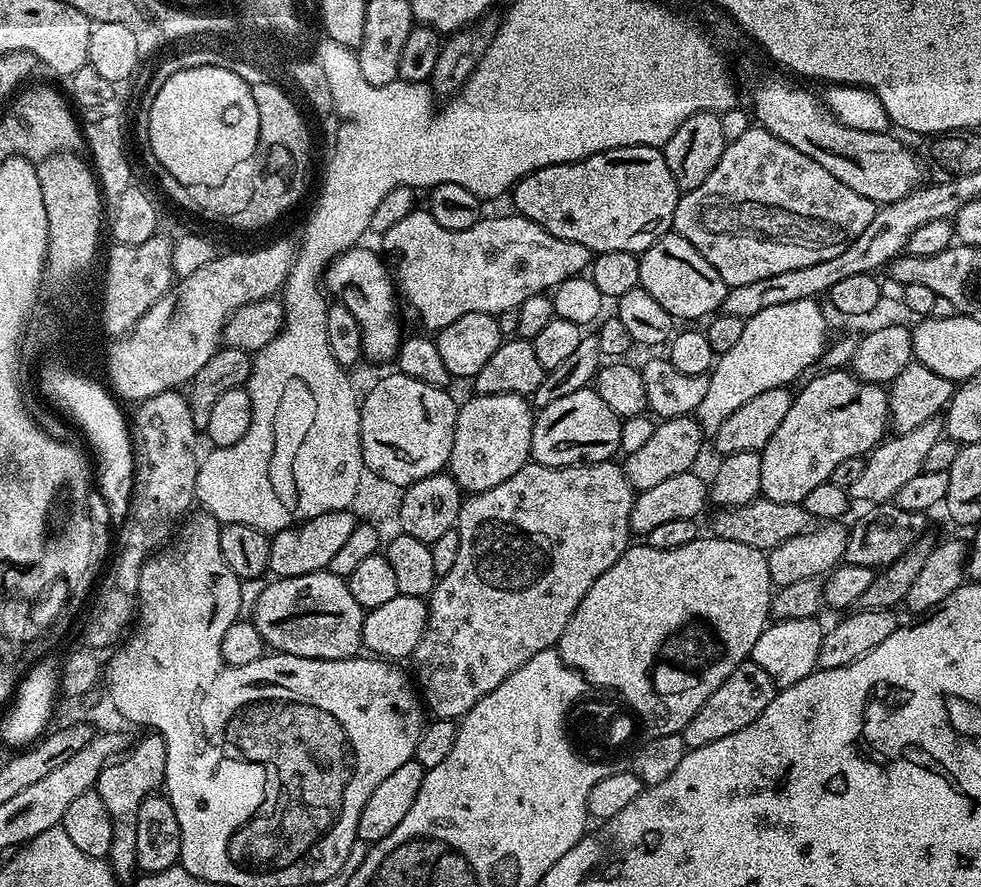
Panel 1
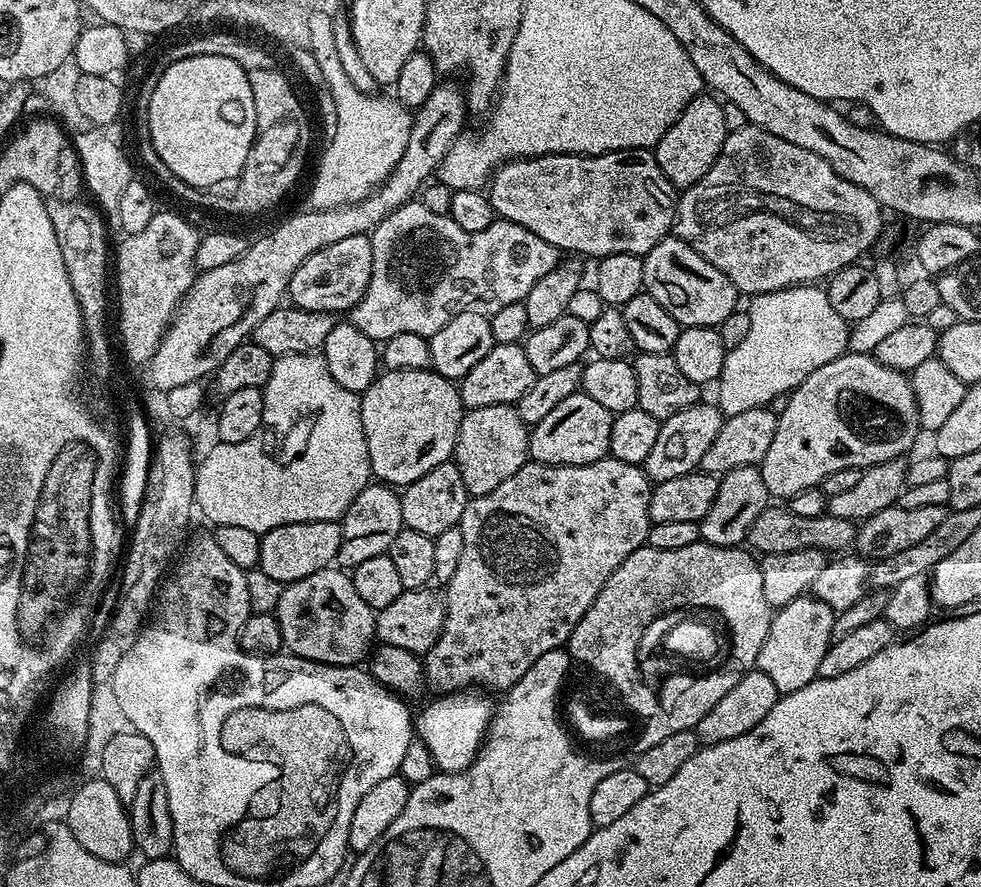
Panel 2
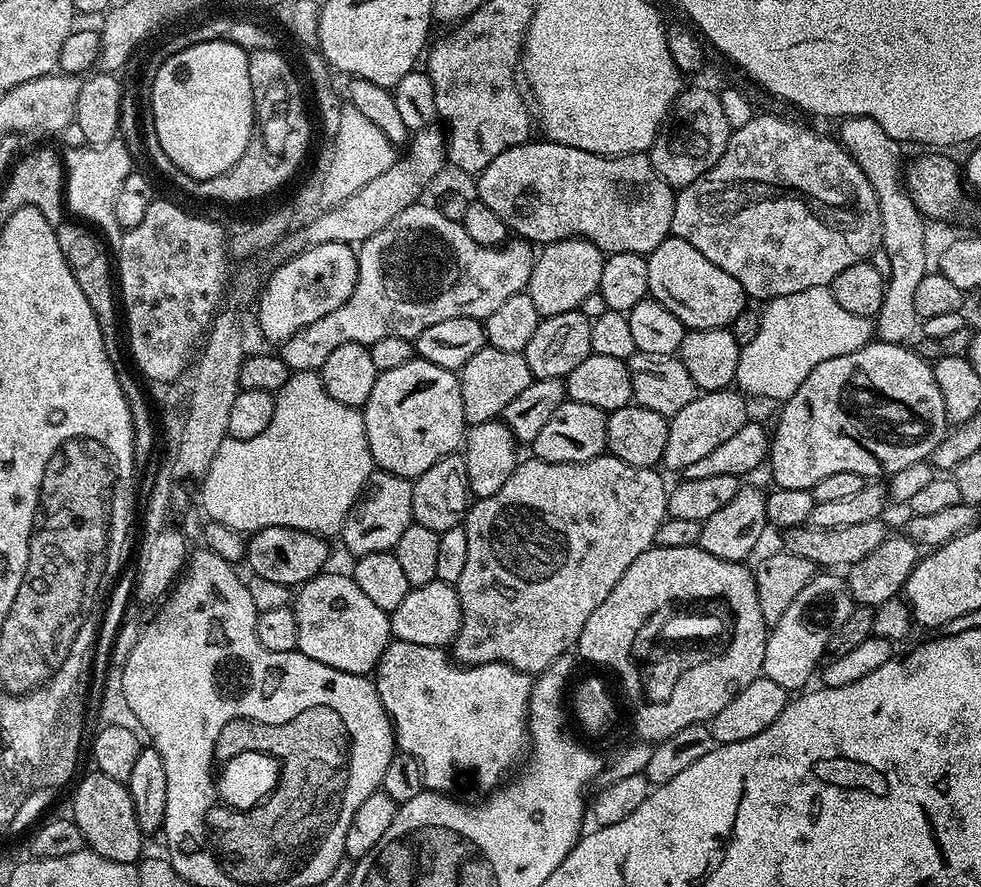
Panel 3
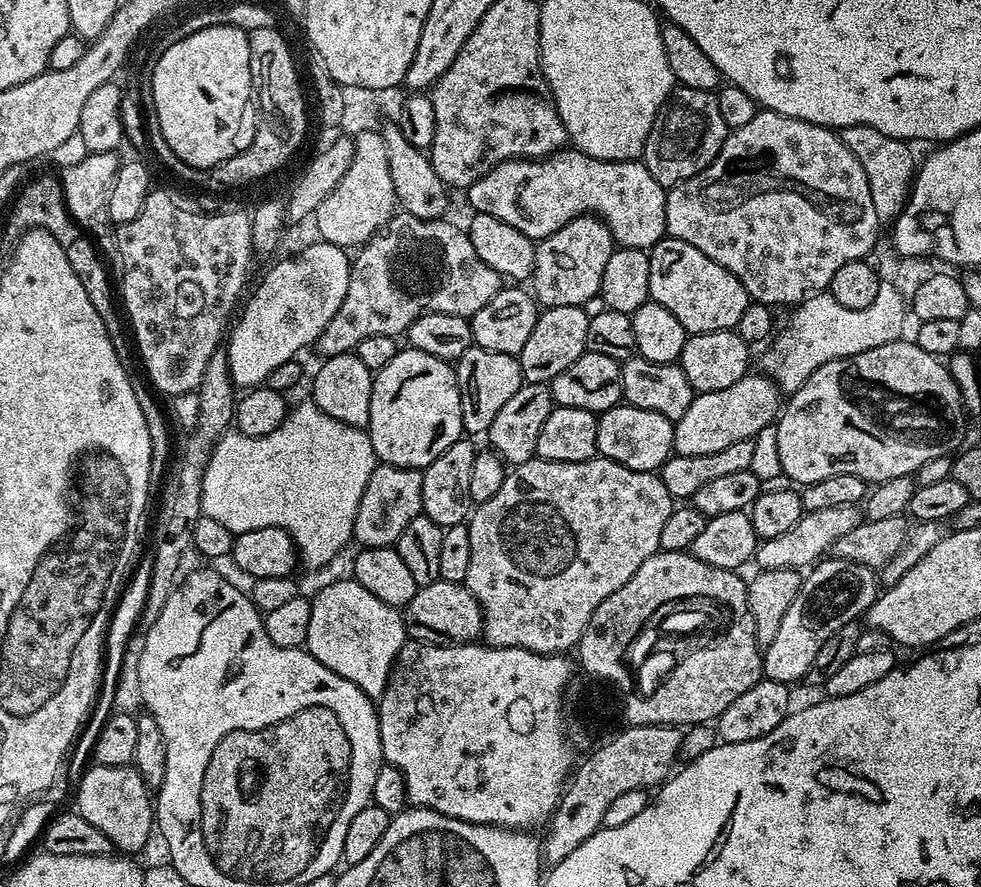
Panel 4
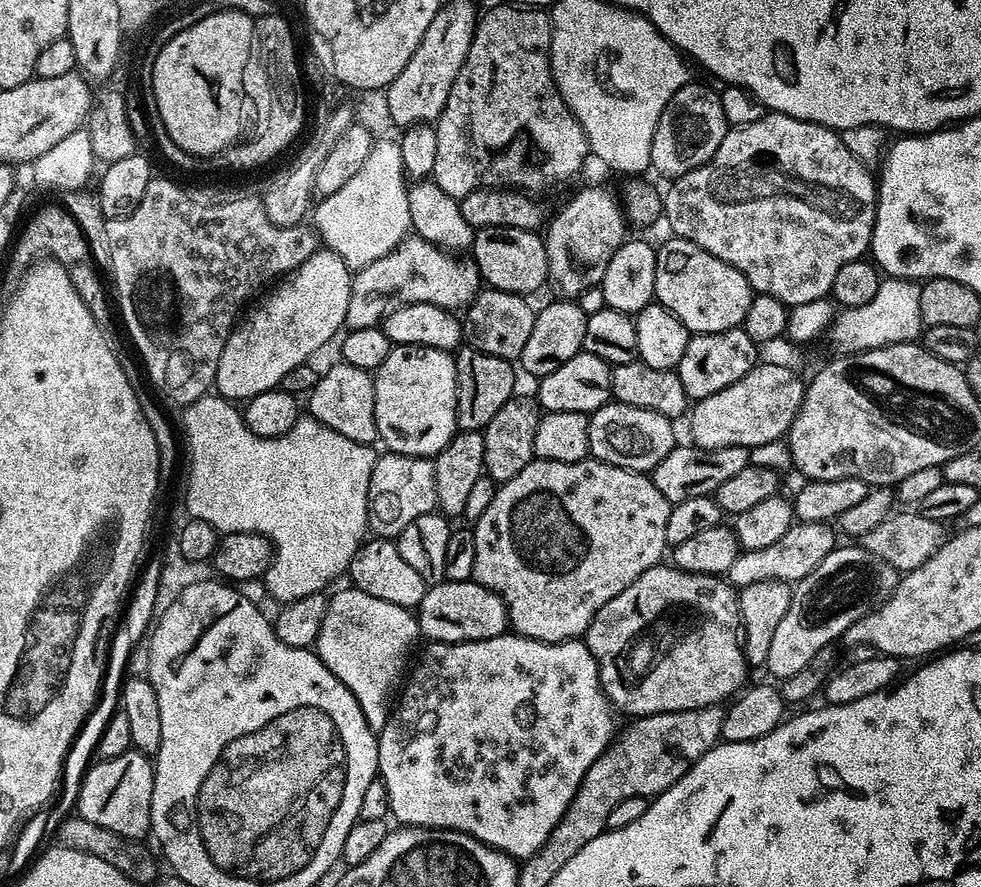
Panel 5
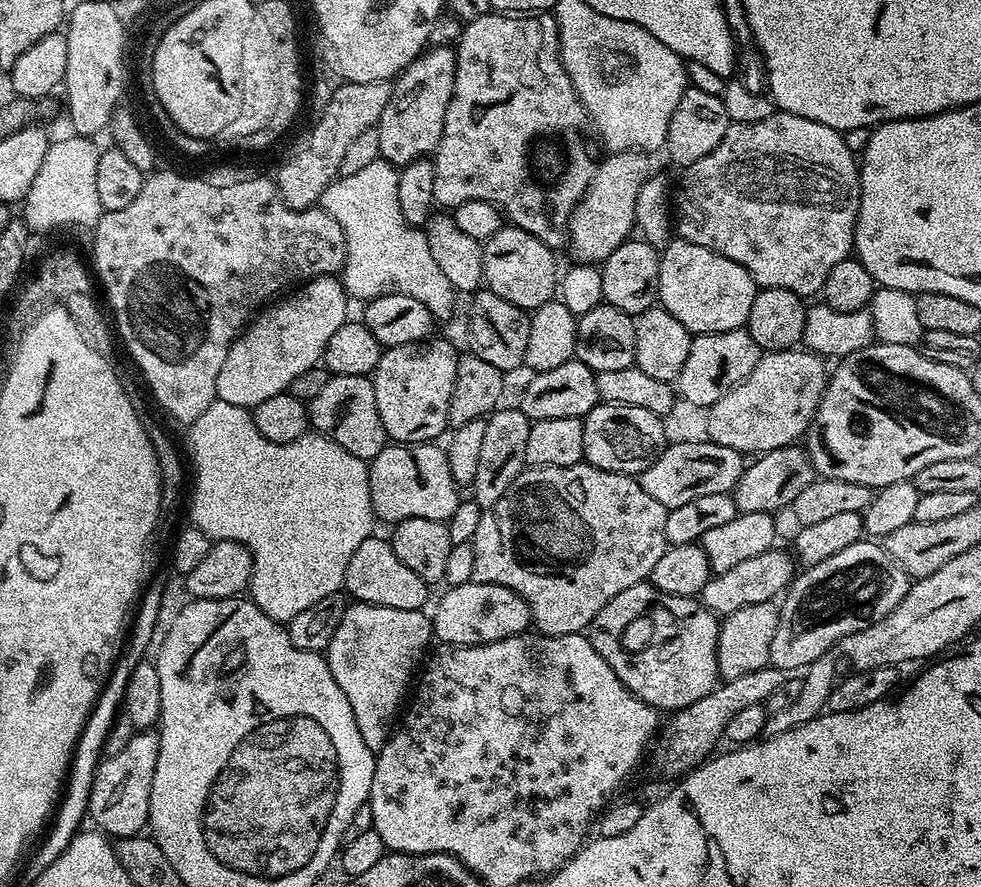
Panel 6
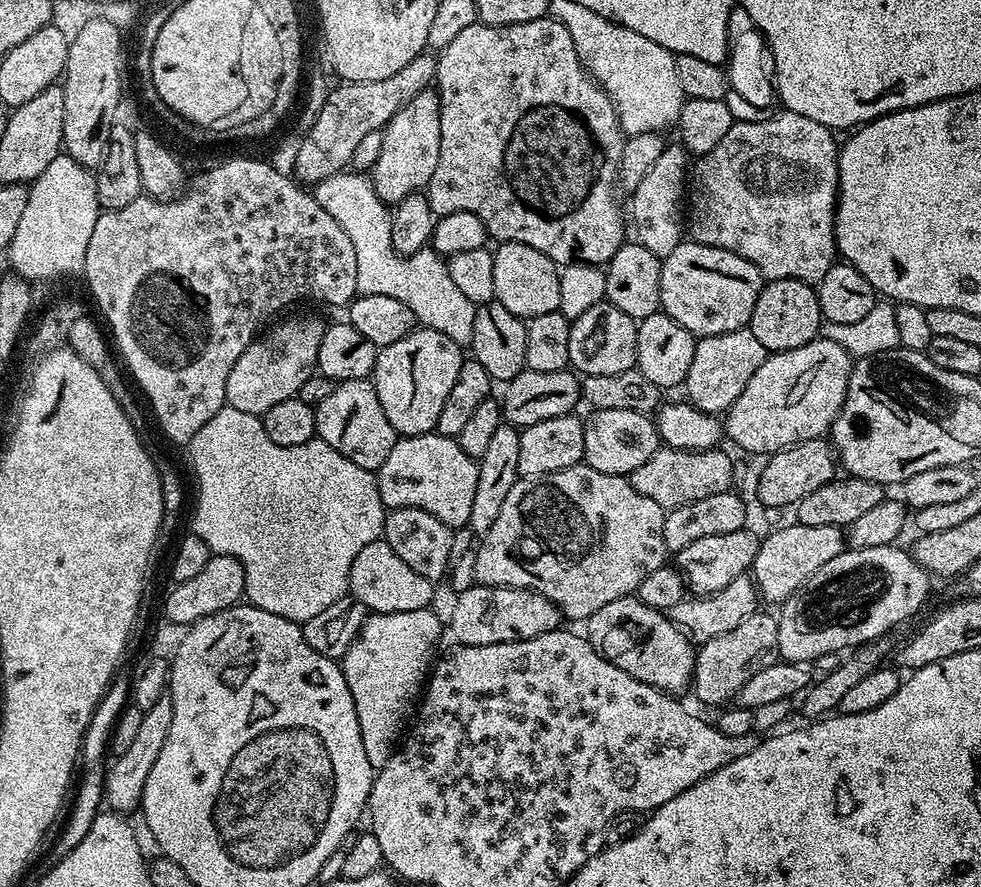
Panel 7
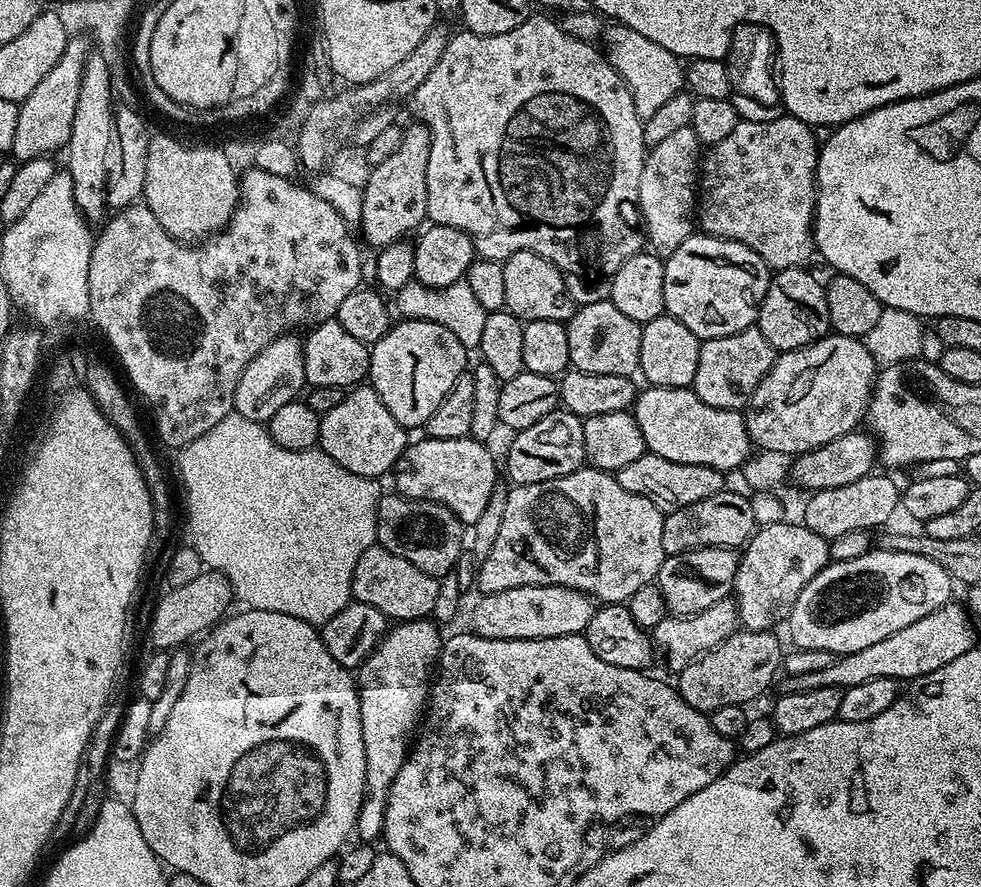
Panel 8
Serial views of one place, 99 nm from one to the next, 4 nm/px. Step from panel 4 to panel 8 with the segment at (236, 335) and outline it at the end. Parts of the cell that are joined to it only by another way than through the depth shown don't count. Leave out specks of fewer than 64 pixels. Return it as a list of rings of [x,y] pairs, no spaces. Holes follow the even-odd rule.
[[[296,334],[280,336],[274,342],[270,342],[270,346],[262,349],[248,363],[246,370],[242,370],[242,376],[238,378],[238,386],[234,390],[232,406],[237,416],[266,422],[274,418],[274,413],[281,406],[297,399],[305,388],[304,346],[301,337]]]

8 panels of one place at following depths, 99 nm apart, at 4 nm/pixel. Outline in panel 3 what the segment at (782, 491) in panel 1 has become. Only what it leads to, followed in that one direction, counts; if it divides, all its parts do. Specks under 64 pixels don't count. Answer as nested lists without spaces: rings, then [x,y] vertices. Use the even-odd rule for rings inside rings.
[[[873,342],[854,350],[850,354],[842,354],[838,358],[830,358],[830,362],[822,362],[818,366],[814,366],[814,370],[810,370],[810,378],[806,378],[806,382],[802,382],[802,386],[798,386],[798,390],[789,400],[783,401],[781,408],[784,409],[780,412],[780,421],[776,424],[776,432],[774,428],[771,433],[770,465],[772,464],[773,480],[771,483],[777,488],[789,488],[790,490],[807,488],[811,490],[818,482],[822,482],[822,478],[826,478],[830,474],[842,474],[845,470],[849,474],[858,474],[865,478],[880,478],[880,475],[887,478],[898,470],[911,466],[914,462],[928,460],[932,451],[944,440],[950,428],[950,421],[944,406],[944,395],[936,382],[933,365],[923,355],[921,356],[911,352],[908,346],[903,343]]]

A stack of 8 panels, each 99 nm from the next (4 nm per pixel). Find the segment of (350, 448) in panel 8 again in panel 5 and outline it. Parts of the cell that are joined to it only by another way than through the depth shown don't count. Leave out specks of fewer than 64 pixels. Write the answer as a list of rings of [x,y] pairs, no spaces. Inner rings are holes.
[[[336,362],[333,368],[319,373],[316,385],[307,393],[307,415],[313,416],[322,426],[336,430],[350,442],[358,444],[377,443],[376,423],[374,422],[374,382],[373,373],[358,370],[358,366],[350,366],[343,362]]]

